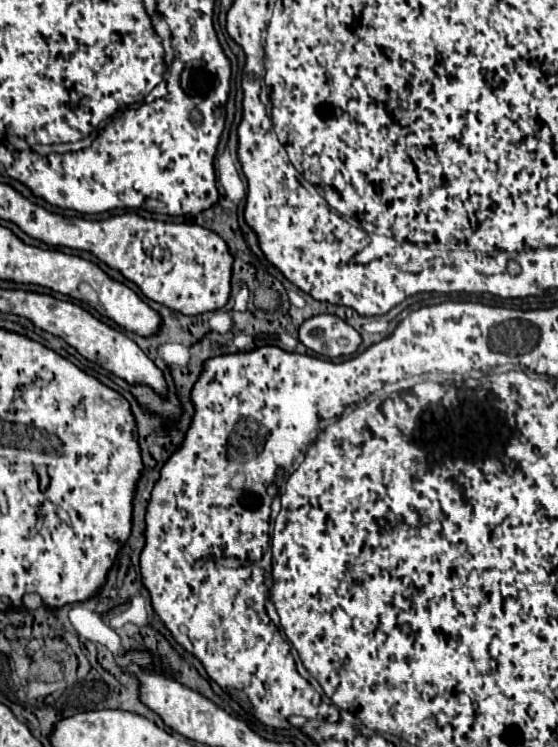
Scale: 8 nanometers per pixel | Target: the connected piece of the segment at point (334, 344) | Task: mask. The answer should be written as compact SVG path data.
M315 315L301 325L299 341L315 353L335 359L353 355L361 345L361 335L335 315Z

